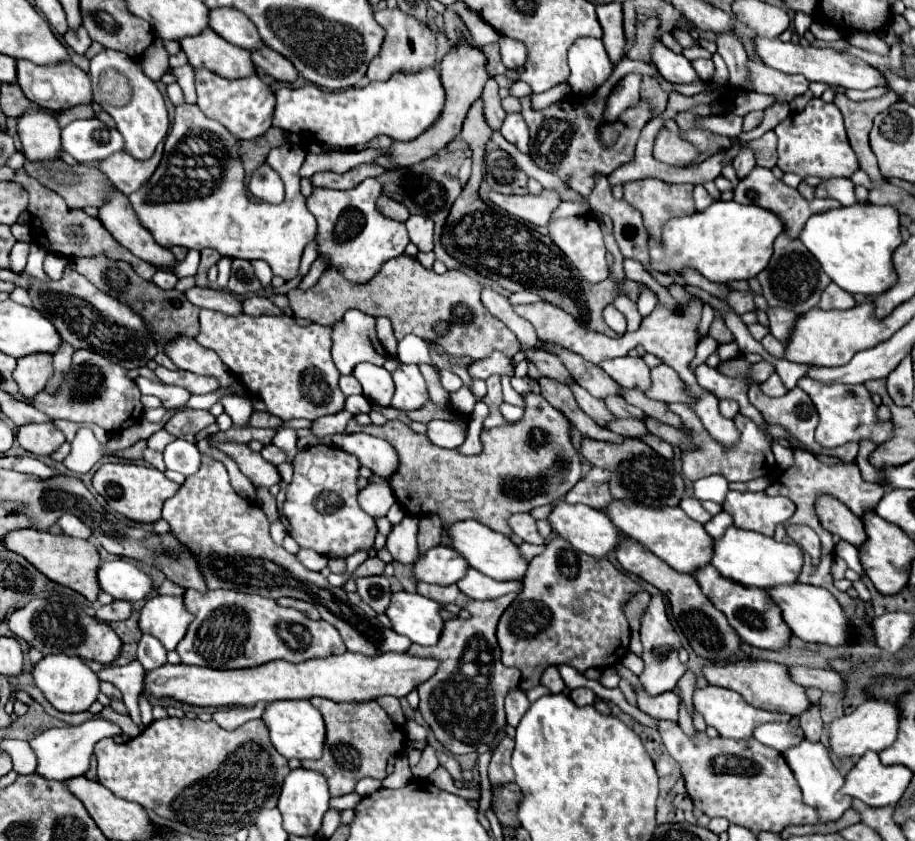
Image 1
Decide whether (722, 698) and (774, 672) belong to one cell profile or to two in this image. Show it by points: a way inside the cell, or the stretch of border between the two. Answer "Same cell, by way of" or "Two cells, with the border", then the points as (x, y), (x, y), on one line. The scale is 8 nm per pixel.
Two cells, with the border (709, 684), (736, 691), (736, 693), (739, 693), (744, 698), (746, 703), (758, 709), (789, 713), (793, 718)

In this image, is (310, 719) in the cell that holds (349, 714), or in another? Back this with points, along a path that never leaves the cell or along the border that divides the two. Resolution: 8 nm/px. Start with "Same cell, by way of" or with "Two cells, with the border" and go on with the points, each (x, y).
Two cells, with the border (302, 762), (303, 760), (320, 760), (323, 757), (327, 737), (324, 718), (314, 705), (310, 703), (310, 700)

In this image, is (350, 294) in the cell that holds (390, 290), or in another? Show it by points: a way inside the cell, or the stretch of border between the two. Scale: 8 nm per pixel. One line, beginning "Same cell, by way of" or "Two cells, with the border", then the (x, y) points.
Same cell, by way of (370, 290)

